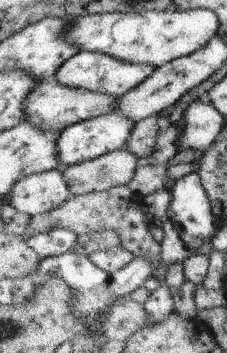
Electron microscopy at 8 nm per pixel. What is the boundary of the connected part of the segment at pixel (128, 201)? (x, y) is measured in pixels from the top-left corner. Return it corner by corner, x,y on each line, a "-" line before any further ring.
122,185
109,191
93,192
80,196
72,196
68,203
60,208
33,217
33,224
29,228
27,239
39,234
39,232
51,232
53,228
69,228
77,232
79,236
93,234
93,232
105,232
105,230
117,230
121,239
121,246
135,254
135,258
147,258
155,266
155,276
158,278
161,264
163,263
162,244
157,242
151,234
152,218
143,210
142,198
129,186

